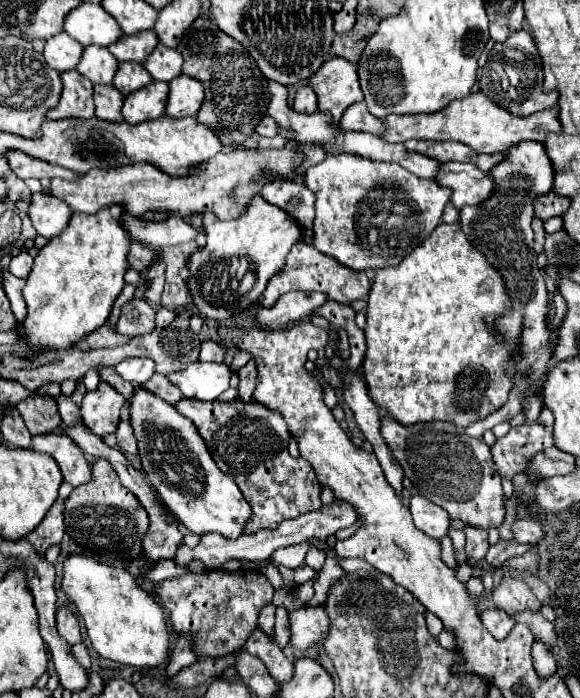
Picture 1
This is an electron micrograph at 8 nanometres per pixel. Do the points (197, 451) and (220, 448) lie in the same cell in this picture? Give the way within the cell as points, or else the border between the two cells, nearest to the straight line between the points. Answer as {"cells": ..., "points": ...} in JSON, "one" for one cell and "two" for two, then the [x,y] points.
{"cells":"two","points":[[193,424],[197,427],[201,438],[205,441],[207,450],[211,453],[217,466],[225,474],[229,475]]}

